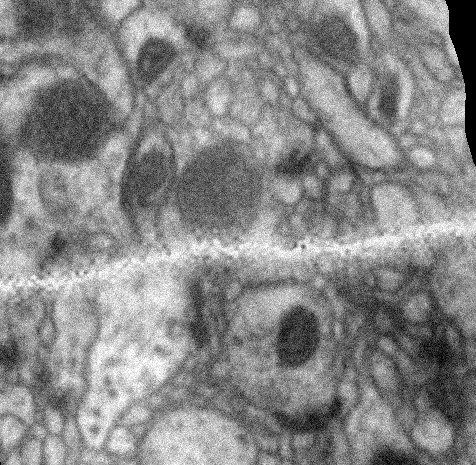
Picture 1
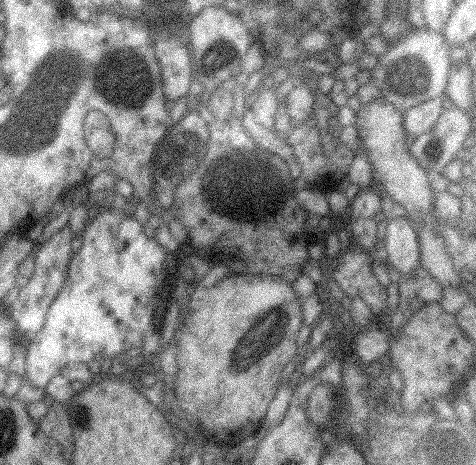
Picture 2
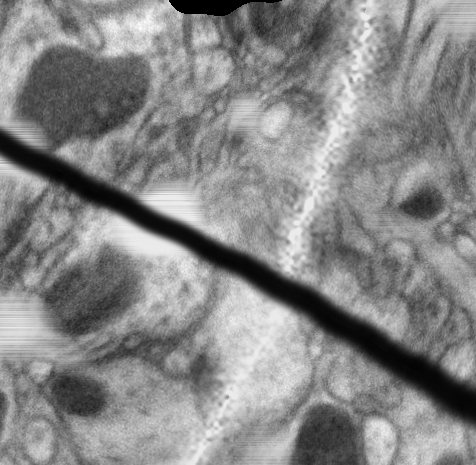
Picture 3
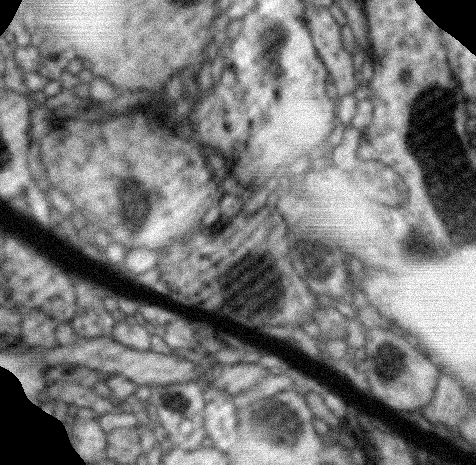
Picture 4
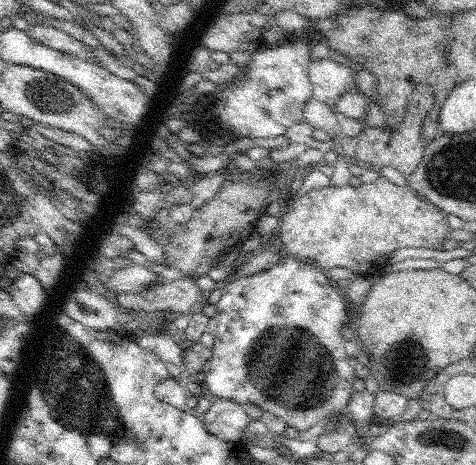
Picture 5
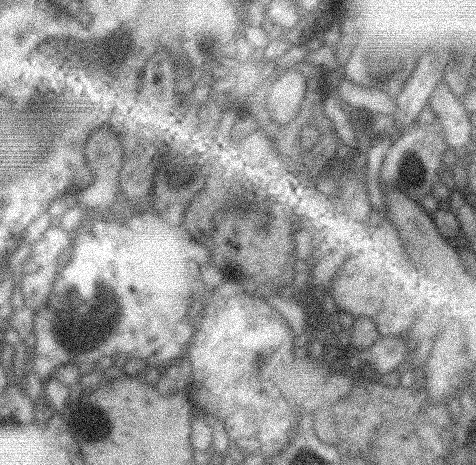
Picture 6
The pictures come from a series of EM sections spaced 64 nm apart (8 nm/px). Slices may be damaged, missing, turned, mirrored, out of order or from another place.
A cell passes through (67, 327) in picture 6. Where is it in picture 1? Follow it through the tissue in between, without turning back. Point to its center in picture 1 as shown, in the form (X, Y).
(150, 321)

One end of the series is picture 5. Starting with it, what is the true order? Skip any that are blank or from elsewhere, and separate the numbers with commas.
5, 3, 6, 4, 2, 1

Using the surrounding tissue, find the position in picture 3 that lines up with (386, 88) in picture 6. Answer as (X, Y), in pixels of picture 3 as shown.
(381, 90)

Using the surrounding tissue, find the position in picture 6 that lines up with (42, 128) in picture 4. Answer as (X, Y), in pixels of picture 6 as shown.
(258, 453)

